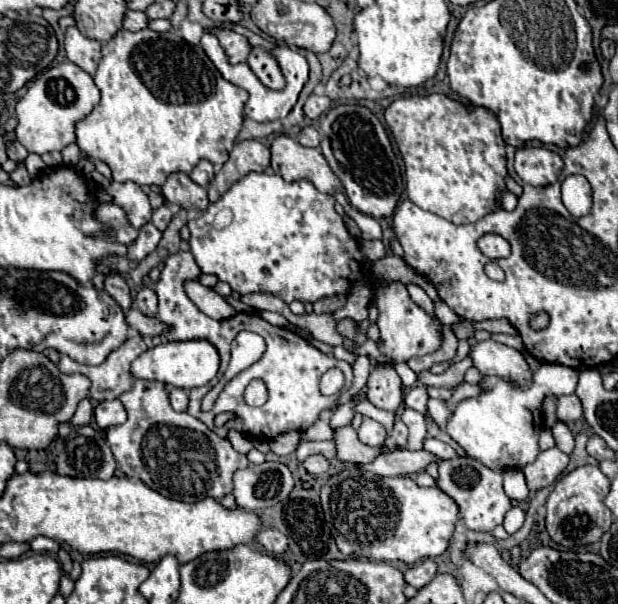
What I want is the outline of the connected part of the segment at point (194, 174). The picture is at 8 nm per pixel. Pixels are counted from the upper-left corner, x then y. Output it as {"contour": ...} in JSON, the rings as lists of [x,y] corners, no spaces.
{"contour":[[[202,160],[192,172],[190,172],[190,178],[196,182],[196,184],[200,184],[200,186],[208,186],[210,184],[210,180],[214,178],[214,168],[212,168],[212,164],[208,162],[208,160]]]}

